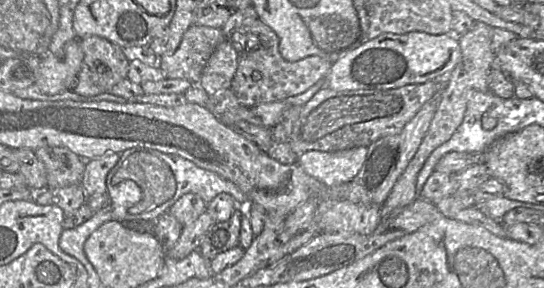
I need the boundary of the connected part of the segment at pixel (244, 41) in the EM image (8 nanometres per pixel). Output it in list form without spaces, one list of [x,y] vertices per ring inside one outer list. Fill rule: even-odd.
[[[260,19],[245,21],[226,38],[238,53],[238,67],[230,89],[239,104],[252,107],[258,104],[282,101],[308,90],[324,80],[332,63],[320,56],[308,56],[297,62],[286,61],[279,52],[279,37]],[[256,38],[259,47],[256,49]]]

